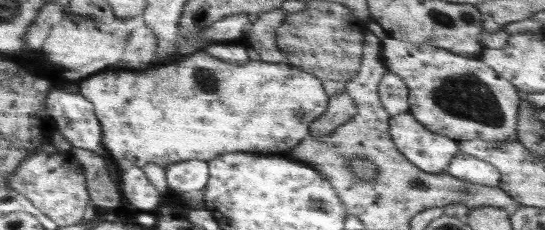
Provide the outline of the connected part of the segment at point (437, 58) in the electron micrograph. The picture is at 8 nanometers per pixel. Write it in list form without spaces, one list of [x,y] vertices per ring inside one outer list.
[[[387,36],[382,40],[386,70],[396,73],[408,86],[411,115],[434,134],[454,141],[516,142],[519,92],[477,56],[452,54],[430,44],[412,44]]]

